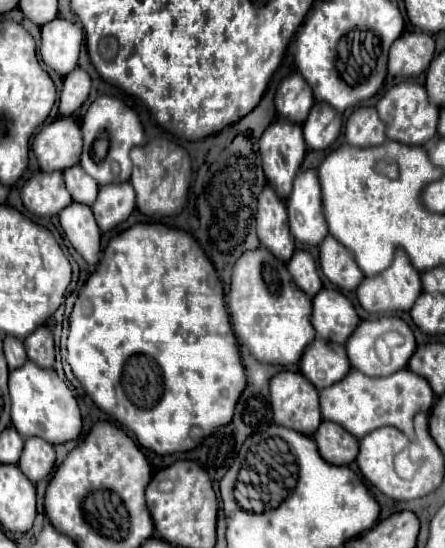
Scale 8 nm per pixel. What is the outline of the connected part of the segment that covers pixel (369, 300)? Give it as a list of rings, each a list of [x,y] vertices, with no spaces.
[[[399,249],[393,265],[375,277],[365,277],[357,287],[357,299],[367,313],[409,311],[421,295],[421,277]]]

